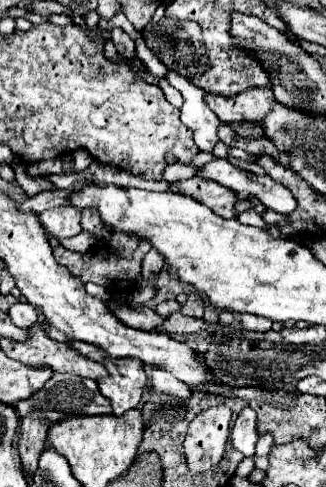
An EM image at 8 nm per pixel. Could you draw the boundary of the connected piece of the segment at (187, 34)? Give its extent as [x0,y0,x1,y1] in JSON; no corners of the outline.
[142,18,208,78]

